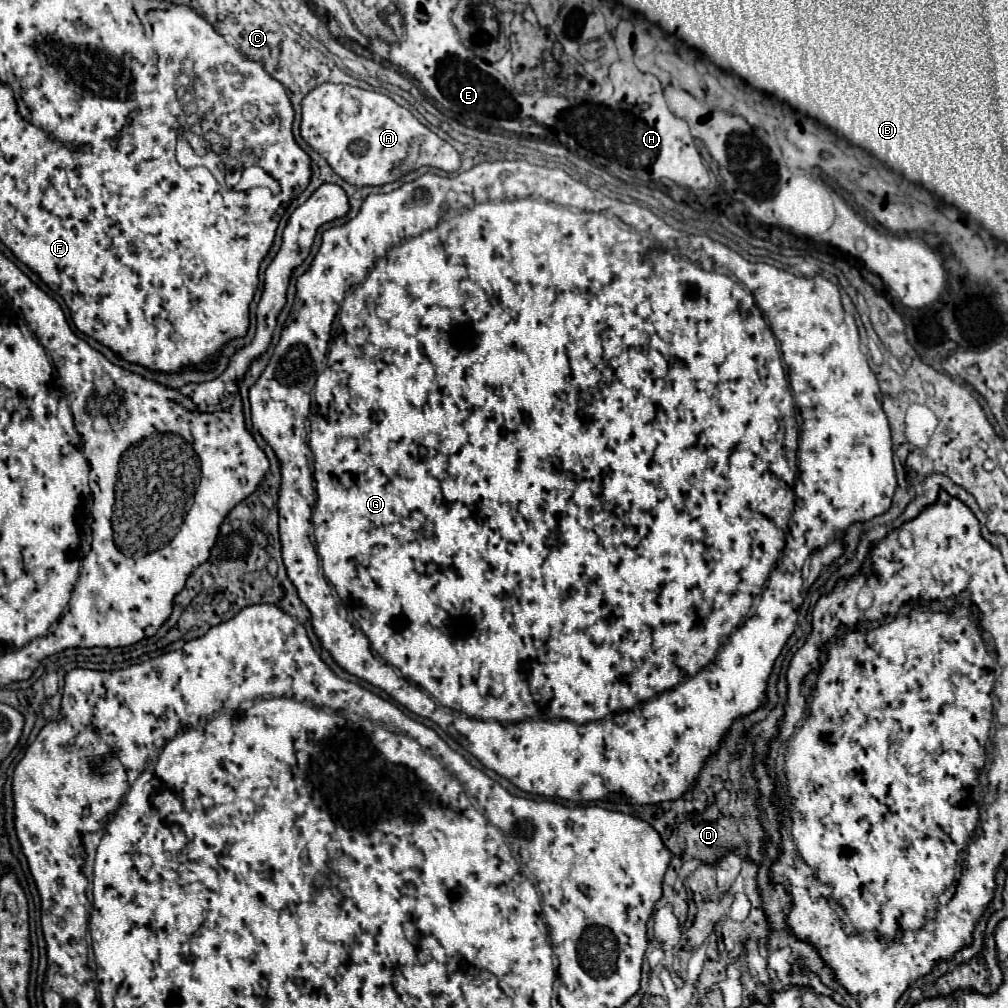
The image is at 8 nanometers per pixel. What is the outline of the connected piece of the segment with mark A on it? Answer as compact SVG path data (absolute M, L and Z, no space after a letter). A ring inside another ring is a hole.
M325 82L313 88L301 100L301 136L315 152L327 160L337 176L353 186L383 186L421 166L435 166L445 172L457 172L461 166L459 152L427 126L423 126L407 108L399 106L381 92L355 88L349 84Z

